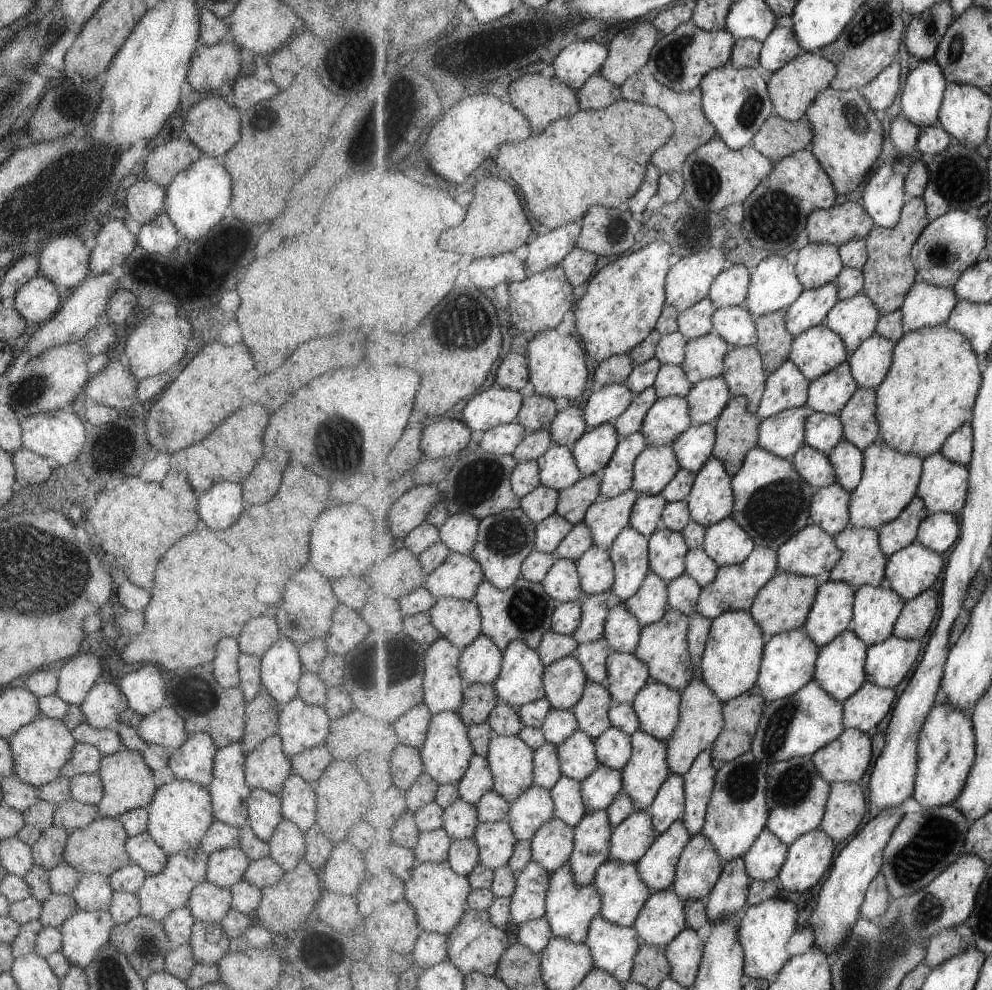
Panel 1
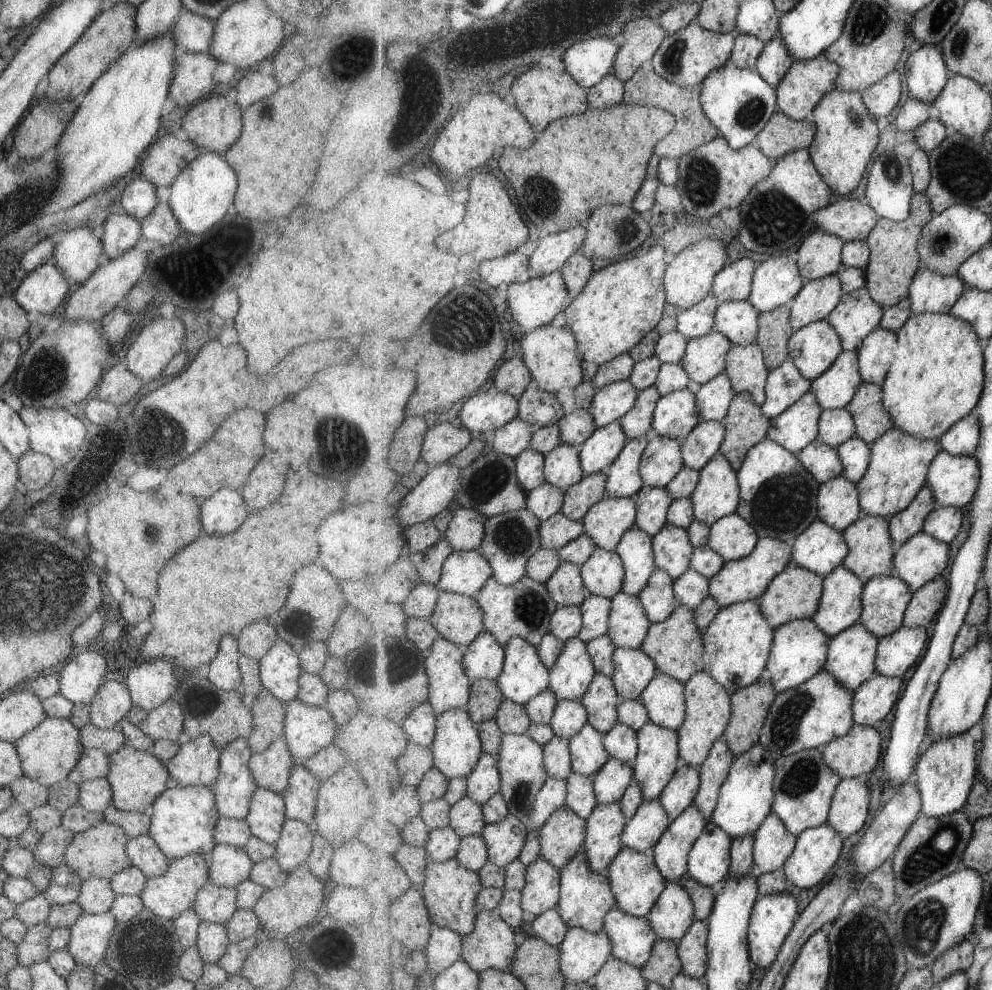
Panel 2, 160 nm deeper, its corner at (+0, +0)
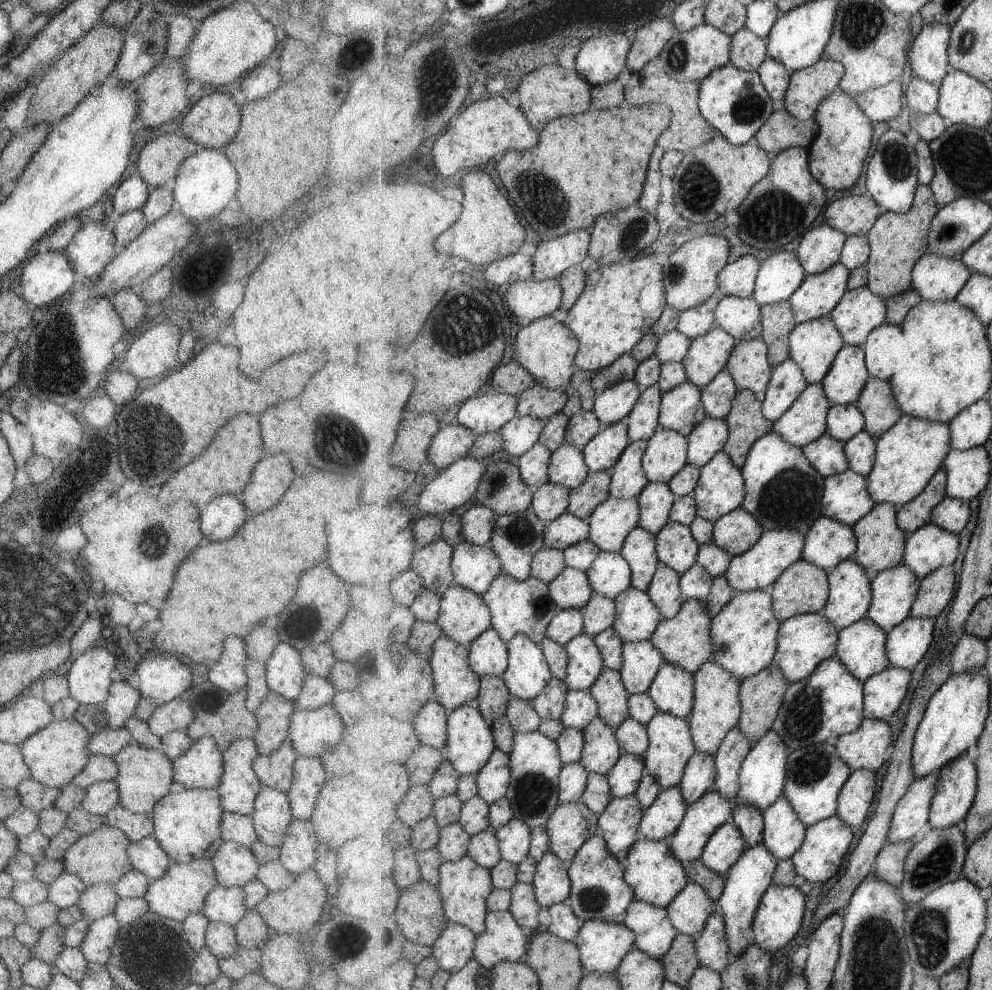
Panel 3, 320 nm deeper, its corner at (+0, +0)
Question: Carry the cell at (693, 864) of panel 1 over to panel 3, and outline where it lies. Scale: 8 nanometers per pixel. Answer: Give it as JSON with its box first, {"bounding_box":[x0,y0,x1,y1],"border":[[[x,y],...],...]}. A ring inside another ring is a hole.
{"bounding_box":[701,820,749,876],"border":[[[732,820],[720,826],[716,833],[705,845],[701,860],[716,870],[719,874],[727,876],[732,866],[744,856],[749,848],[747,839],[739,826]]]}

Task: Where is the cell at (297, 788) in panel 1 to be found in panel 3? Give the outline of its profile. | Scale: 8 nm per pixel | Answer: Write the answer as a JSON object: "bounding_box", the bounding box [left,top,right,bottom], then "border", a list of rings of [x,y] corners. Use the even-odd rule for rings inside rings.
{"bounding_box":[286,757,325,820],"border":[[[296,757],[292,764],[292,779],[286,792],[293,819],[308,820],[325,778],[319,757]]]}

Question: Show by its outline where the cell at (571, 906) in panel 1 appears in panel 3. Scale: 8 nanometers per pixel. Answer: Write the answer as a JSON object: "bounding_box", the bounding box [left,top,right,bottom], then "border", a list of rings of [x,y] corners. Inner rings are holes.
{"bounding_box":[569,835,637,923],"border":[[[603,835],[592,836],[582,847],[569,867],[572,882],[572,893],[569,902],[576,915],[584,921],[601,919],[616,923],[623,923],[629,906],[637,900],[633,886],[628,879],[623,879],[625,867],[622,862],[609,850]]]}

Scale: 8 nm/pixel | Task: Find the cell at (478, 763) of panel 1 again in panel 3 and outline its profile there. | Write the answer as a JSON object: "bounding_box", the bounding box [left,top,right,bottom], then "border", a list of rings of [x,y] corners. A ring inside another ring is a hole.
{"bounding_box":[477,748,513,805],"border":[[[498,748],[477,776],[480,788],[478,795],[490,805],[507,797],[513,780],[510,753]]]}

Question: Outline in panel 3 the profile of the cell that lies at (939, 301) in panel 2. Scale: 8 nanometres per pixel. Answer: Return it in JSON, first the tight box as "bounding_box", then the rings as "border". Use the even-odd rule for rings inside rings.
{"bounding_box":[912,252,972,300],"border":[[[929,252],[913,267],[912,283],[924,299],[955,300],[972,273],[961,258]]]}

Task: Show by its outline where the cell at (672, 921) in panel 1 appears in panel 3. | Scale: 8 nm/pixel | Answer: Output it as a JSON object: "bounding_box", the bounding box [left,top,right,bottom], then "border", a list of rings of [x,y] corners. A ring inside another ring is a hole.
{"bounding_box":[667,882,719,938],"border":[[[689,882],[667,908],[678,932],[697,938],[719,906],[705,887]]]}

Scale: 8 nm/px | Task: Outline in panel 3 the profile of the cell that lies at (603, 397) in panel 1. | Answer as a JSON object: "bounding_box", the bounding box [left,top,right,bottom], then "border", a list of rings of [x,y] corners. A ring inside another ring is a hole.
{"bounding_box":[593,380,642,427],"border":[[[636,380],[618,382],[596,394],[593,411],[605,427],[625,421],[640,400],[642,391]]]}

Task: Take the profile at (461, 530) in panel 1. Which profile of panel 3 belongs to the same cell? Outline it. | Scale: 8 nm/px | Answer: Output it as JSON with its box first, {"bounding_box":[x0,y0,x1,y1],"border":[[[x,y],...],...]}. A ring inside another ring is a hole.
{"bounding_box":[462,504,498,545],"border":[[[474,504],[462,515],[466,540],[476,545],[490,545],[498,514],[490,506]]]}

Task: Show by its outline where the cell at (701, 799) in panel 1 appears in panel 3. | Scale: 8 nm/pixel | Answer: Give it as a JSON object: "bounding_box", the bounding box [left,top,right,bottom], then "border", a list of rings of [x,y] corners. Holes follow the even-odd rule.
{"bounding_box":[711,727,755,801],"border":[[[735,727],[722,742],[716,758],[716,781],[711,791],[717,791],[722,797],[734,801],[738,796],[740,785],[740,770],[743,761],[749,756],[755,744],[741,728]]]}

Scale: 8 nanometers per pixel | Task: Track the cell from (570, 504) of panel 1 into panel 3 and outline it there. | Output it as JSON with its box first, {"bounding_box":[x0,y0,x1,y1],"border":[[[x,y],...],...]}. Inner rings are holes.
{"bounding_box":[568,471,612,521],"border":[[[612,471],[590,472],[587,480],[571,491],[568,512],[589,521],[600,504],[610,497]]]}

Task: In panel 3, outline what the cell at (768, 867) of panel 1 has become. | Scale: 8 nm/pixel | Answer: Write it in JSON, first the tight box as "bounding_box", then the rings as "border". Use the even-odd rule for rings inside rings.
{"bounding_box":[763,794,808,860],"border":[[[785,794],[763,811],[764,843],[780,860],[792,857],[804,844],[808,826]]]}

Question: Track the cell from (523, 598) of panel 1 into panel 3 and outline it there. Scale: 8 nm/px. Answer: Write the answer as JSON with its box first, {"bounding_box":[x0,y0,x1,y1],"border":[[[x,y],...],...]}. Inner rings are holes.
{"bounding_box":[482,572,562,643],"border":[[[503,572],[482,597],[492,610],[492,628],[499,632],[506,643],[518,634],[526,634],[536,643],[543,641],[551,621],[562,611],[552,599],[548,583],[533,576],[521,581]]]}

